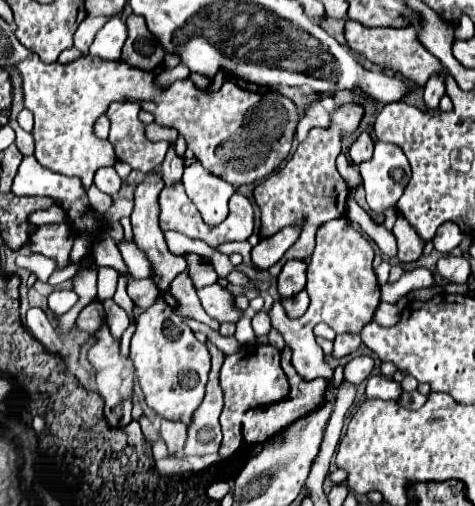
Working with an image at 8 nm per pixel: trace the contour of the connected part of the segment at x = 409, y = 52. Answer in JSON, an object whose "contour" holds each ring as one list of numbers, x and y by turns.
{"contour":[[349,20,345,26,345,38,353,50,361,52,371,62,375,62,383,68,389,68,393,72,401,72,403,78,407,78,419,86,423,86,431,74,439,74,443,70,441,62,417,40,417,30,413,26,407,26,407,28,367,28,359,22]]}

